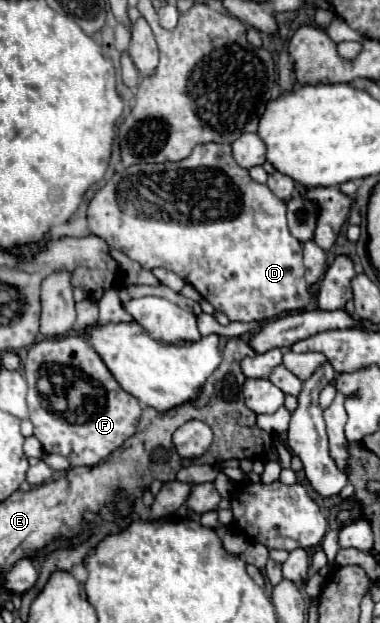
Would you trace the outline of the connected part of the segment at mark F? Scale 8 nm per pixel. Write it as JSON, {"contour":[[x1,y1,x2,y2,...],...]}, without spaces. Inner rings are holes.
{"contour":[[83,336,47,338,33,344,25,360,25,378,29,384,27,404,35,436,45,452,61,454,71,466,93,466,135,434,143,406,119,386,101,356],[39,378,51,382,53,396,59,400,63,398,63,404,55,404,49,396,41,396,37,388]]}

